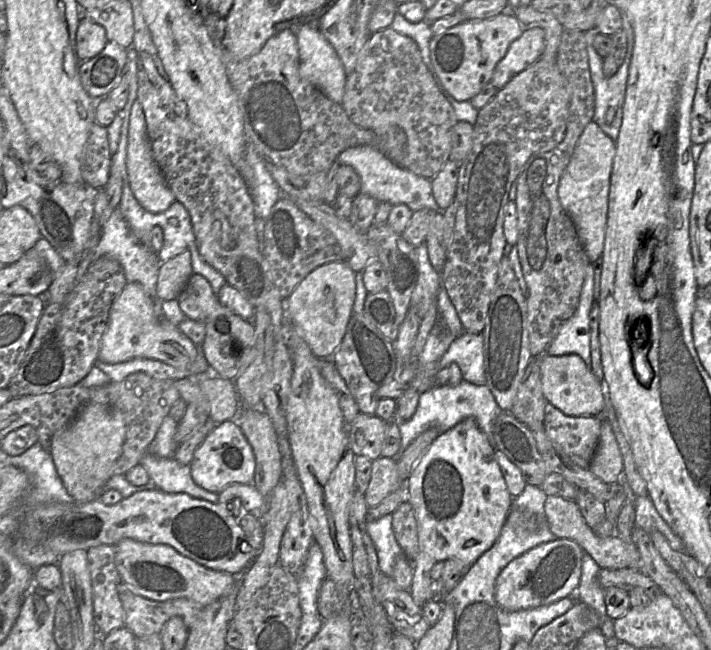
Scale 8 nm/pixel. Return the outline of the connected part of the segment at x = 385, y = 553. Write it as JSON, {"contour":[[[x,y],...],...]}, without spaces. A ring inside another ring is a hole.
{"contour":[[[392,514],[367,522],[366,529],[375,546],[381,572],[392,578],[396,559],[403,554],[392,528]]]}

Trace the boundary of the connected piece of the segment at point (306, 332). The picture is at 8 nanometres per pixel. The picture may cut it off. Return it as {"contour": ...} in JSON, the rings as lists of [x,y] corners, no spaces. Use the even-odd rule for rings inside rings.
{"contour":[[[341,260],[321,265],[310,272],[284,301],[291,326],[319,359],[331,358],[340,345],[353,312],[356,272]]]}

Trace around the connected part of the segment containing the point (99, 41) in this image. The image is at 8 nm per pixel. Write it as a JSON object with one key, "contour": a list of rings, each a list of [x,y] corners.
{"contour":[[[81,16],[76,31],[76,55],[80,62],[98,55],[107,44],[105,29],[92,20]]]}

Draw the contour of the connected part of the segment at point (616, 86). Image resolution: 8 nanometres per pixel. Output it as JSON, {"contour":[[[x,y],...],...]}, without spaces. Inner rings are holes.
{"contour":[[[585,32],[585,37],[595,99],[592,122],[596,123],[613,141],[616,141],[622,122],[622,109],[630,61],[626,61],[627,56],[625,56],[617,72],[610,78],[605,77],[602,70],[603,58],[593,47],[593,32]],[[607,110],[615,111],[613,121],[609,125],[605,123]]]}

